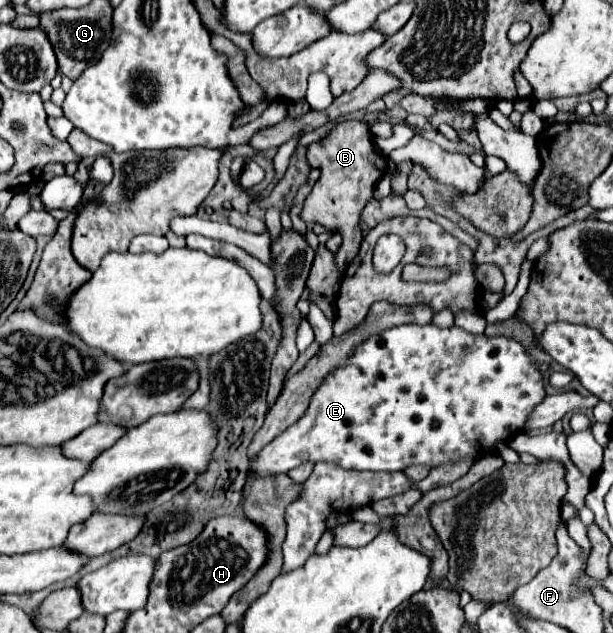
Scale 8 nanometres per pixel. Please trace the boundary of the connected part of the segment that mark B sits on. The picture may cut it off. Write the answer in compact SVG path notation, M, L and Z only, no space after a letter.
M342 121L318 143L308 145L306 159L312 169L320 169L320 177L306 197L302 219L306 223L318 221L326 229L334 229L342 235L342 247L336 253L336 265L346 269L348 263L356 257L362 243L360 231L360 213L364 205L374 197L376 183L388 171L388 159L372 147L372 133L364 121Z

